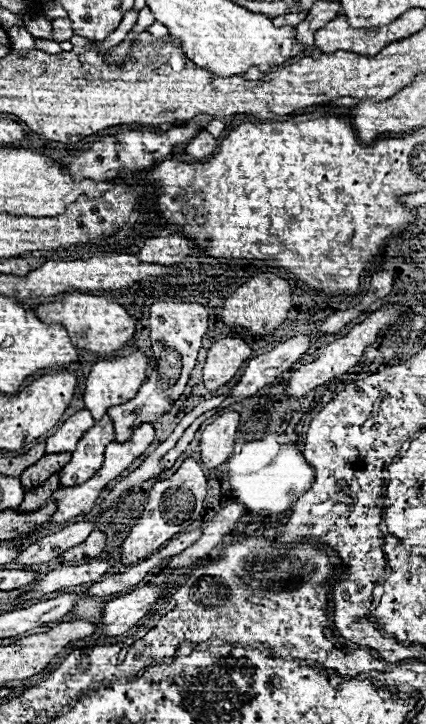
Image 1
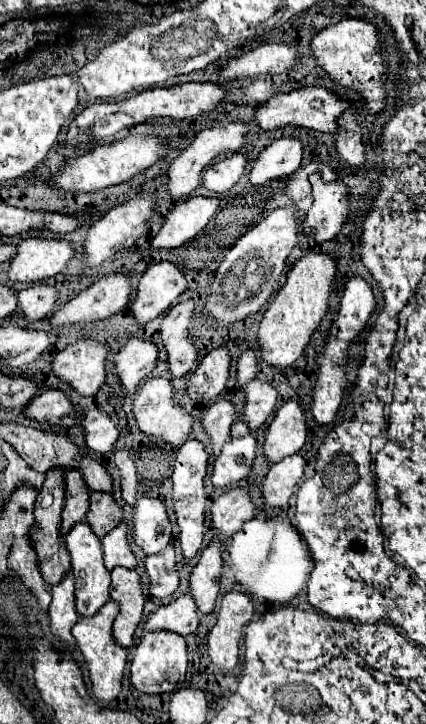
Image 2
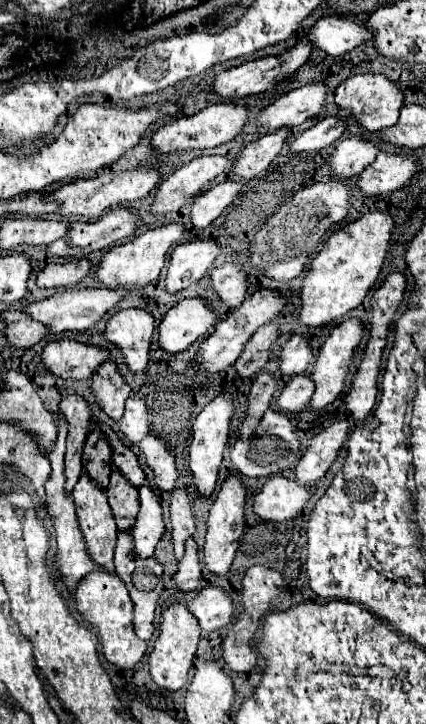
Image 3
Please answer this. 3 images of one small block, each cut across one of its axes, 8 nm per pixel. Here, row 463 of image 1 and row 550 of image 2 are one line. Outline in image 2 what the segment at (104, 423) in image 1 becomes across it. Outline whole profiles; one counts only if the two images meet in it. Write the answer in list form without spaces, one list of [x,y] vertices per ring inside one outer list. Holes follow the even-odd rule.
[[[78,522],[66,534],[66,548],[72,558],[72,570],[76,578],[76,610],[80,616],[92,616],[98,608],[102,608],[110,600],[110,570],[104,566],[102,558],[102,542],[92,534],[88,522]]]

